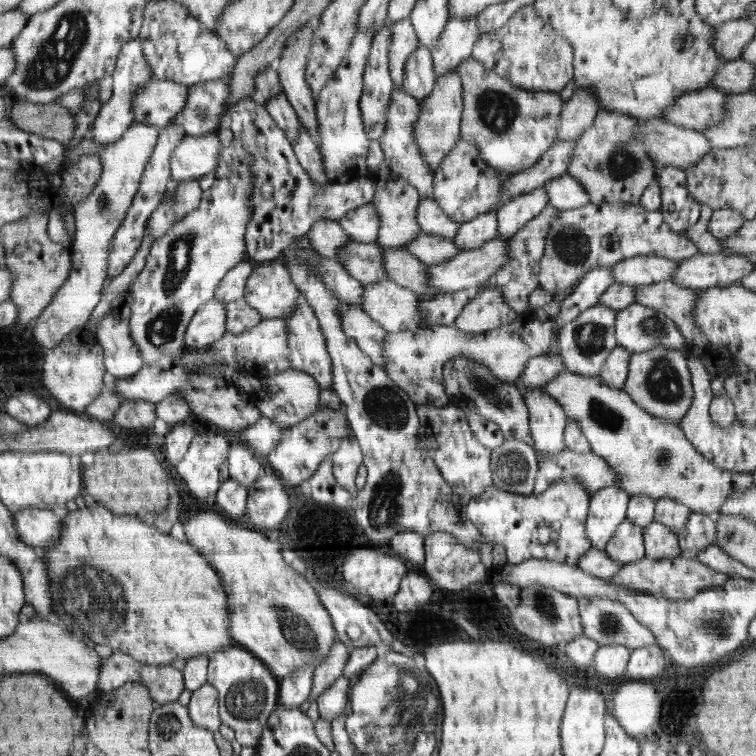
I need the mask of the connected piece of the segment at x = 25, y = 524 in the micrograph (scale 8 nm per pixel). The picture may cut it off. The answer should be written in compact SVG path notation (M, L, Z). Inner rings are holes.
M26 508L19 512L12 512L16 521L16 531L20 541L33 546L37 551L52 548L60 540L62 519L51 510Z

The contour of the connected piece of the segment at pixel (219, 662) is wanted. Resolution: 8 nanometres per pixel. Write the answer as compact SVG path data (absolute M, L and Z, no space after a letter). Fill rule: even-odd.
M239 646L228 648L209 658L207 667L207 683L216 688L219 694L219 718L221 725L234 730L236 740L242 747L258 746L263 738L268 716L273 715L278 698L278 682L273 672L256 660L250 652L240 650Z

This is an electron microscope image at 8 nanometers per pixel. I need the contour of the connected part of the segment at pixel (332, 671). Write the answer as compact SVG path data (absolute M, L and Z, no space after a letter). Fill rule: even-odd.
M335 642L330 655L322 665L314 668L312 689L307 701L311 703L338 679L343 676L343 670L349 660L349 653L343 643Z

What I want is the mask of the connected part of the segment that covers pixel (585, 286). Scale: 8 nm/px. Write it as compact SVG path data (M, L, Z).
M600 267L590 270L580 283L574 288L572 294L568 294L562 305L558 324L555 329L561 330L564 324L572 322L580 313L595 306L599 297L614 283L612 267Z

